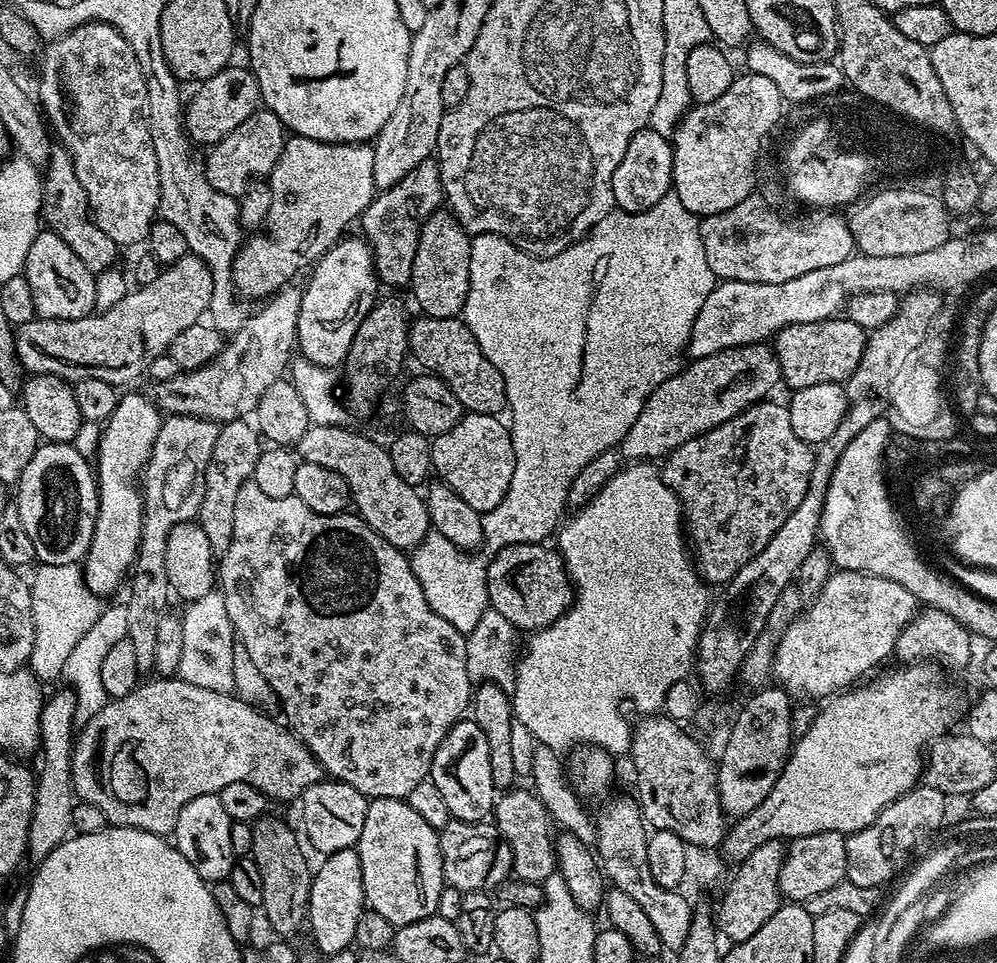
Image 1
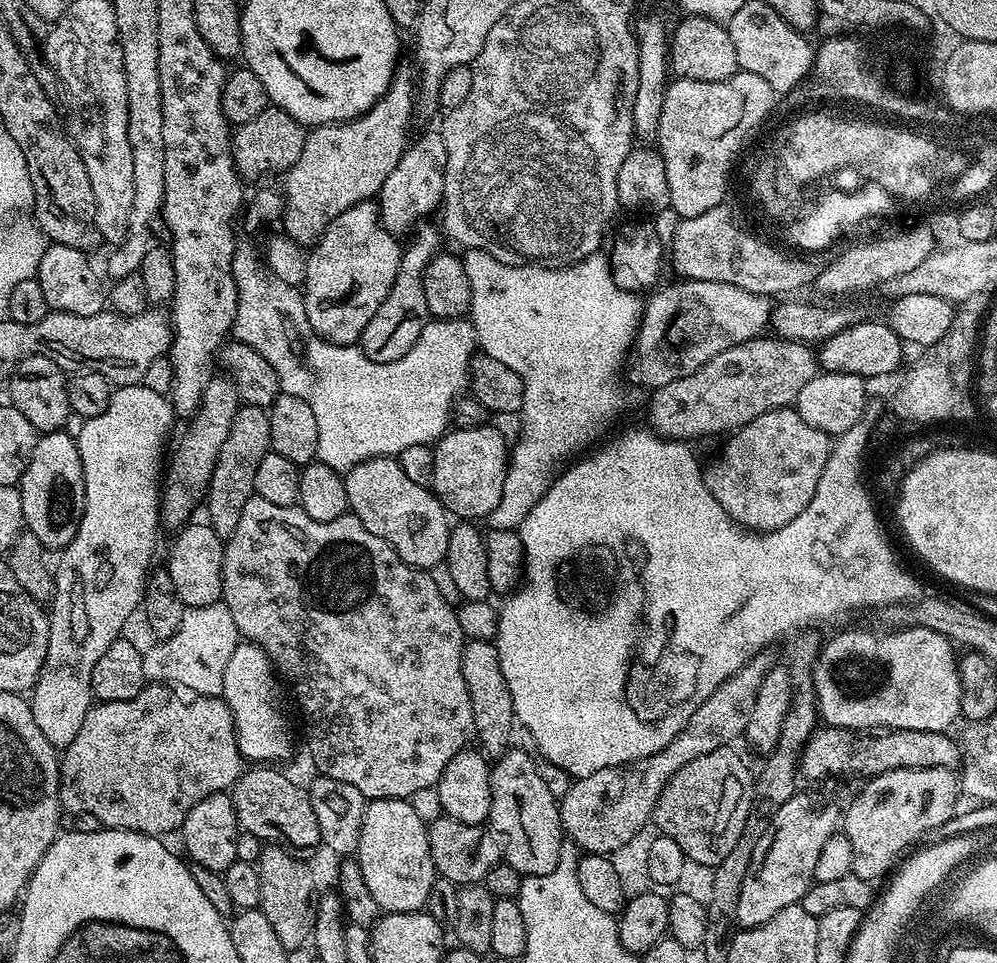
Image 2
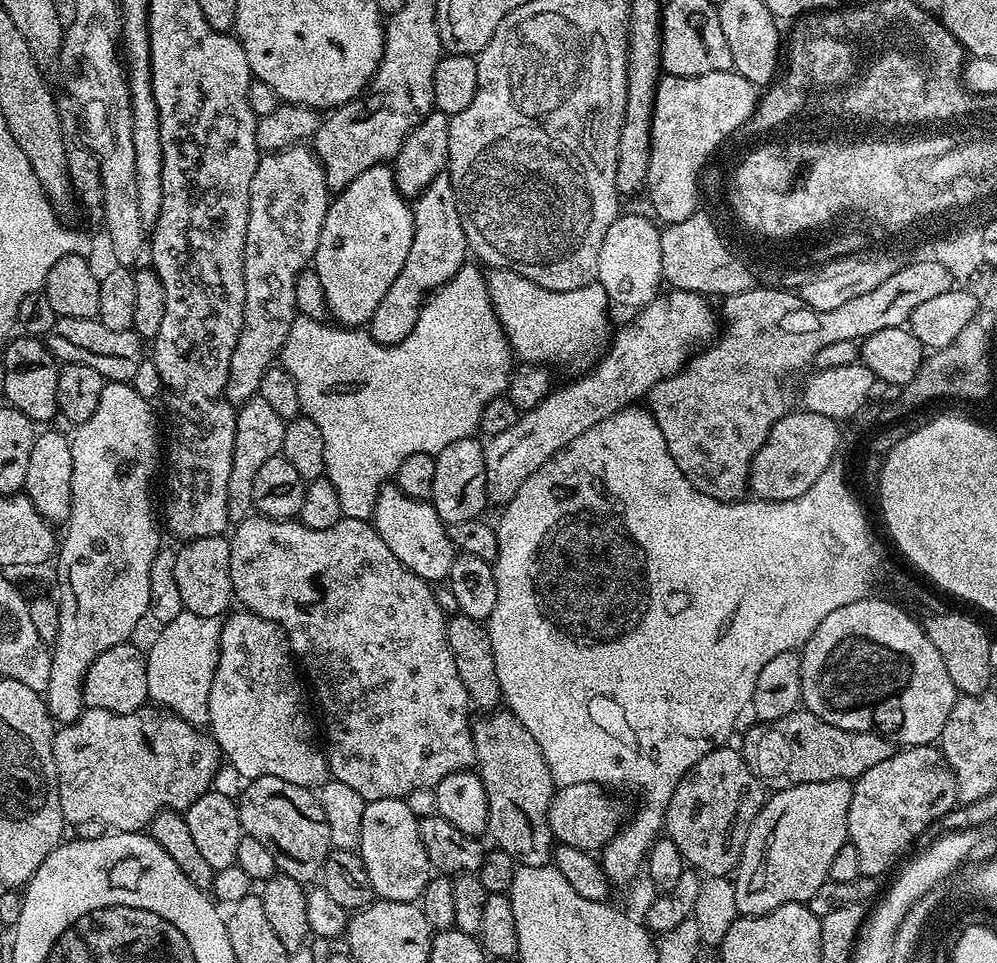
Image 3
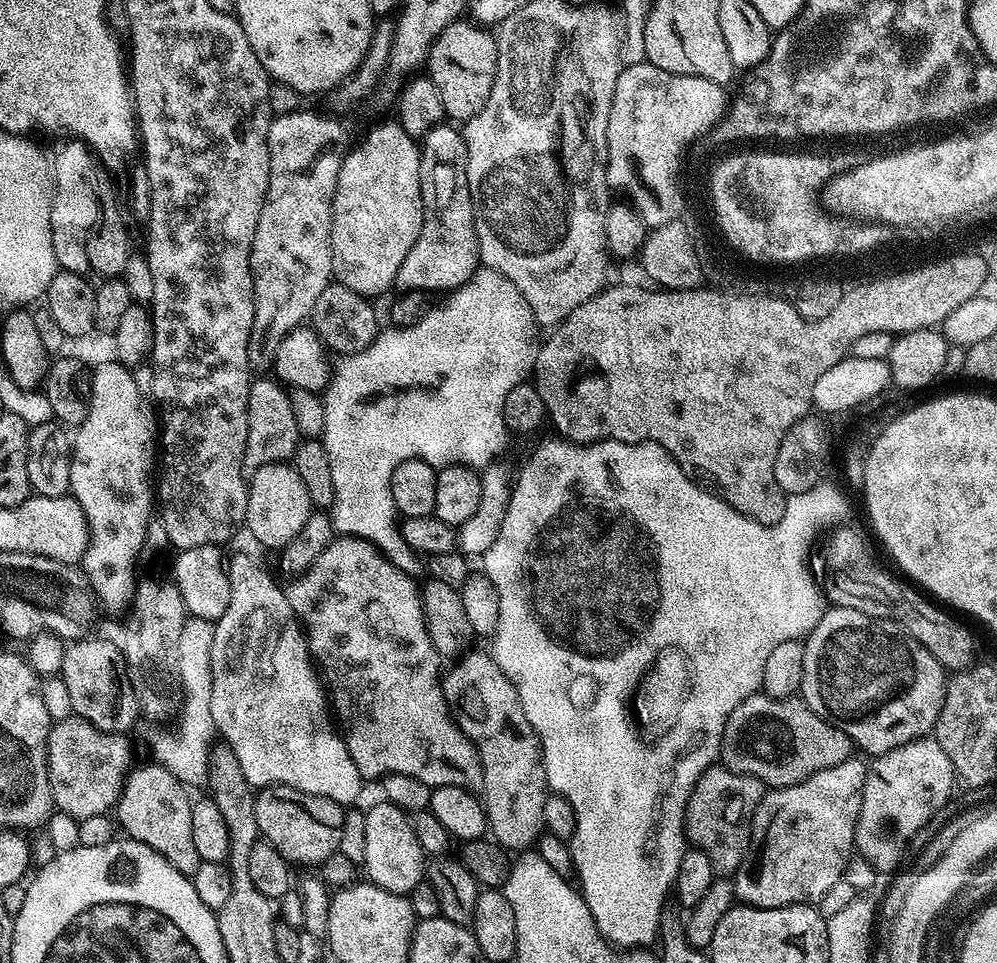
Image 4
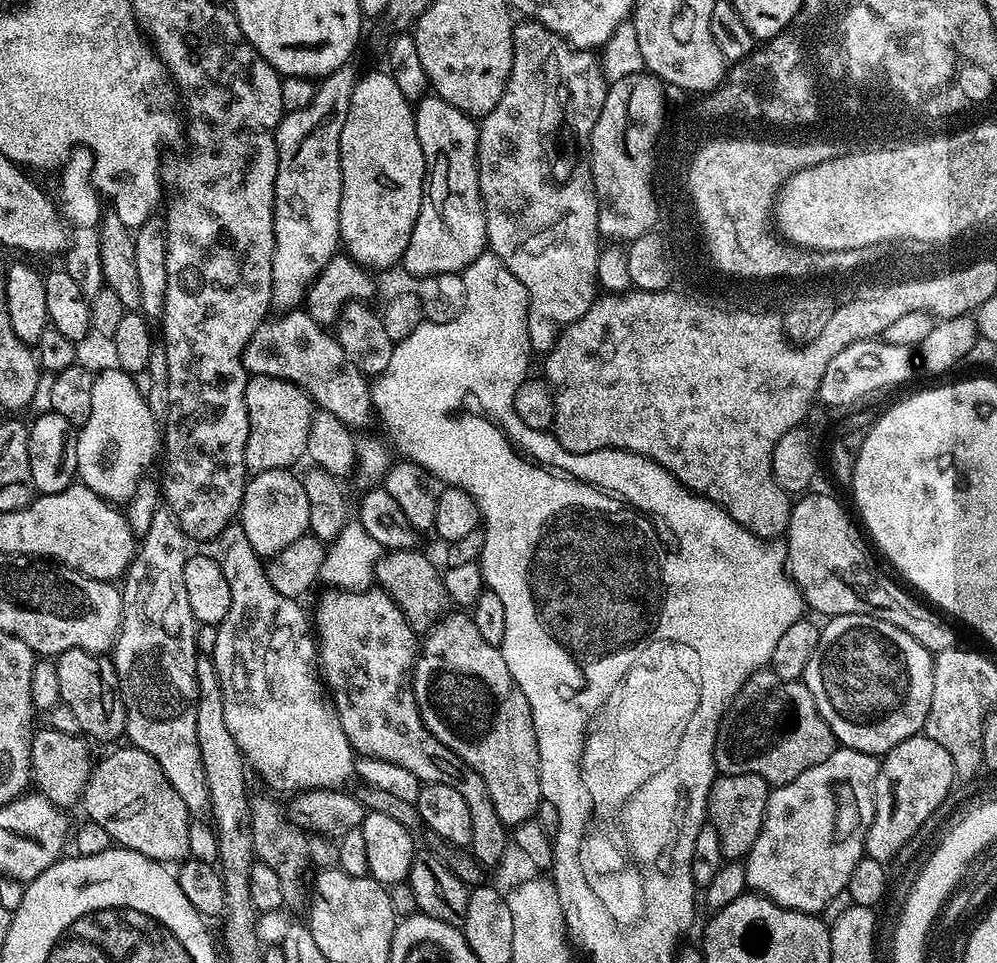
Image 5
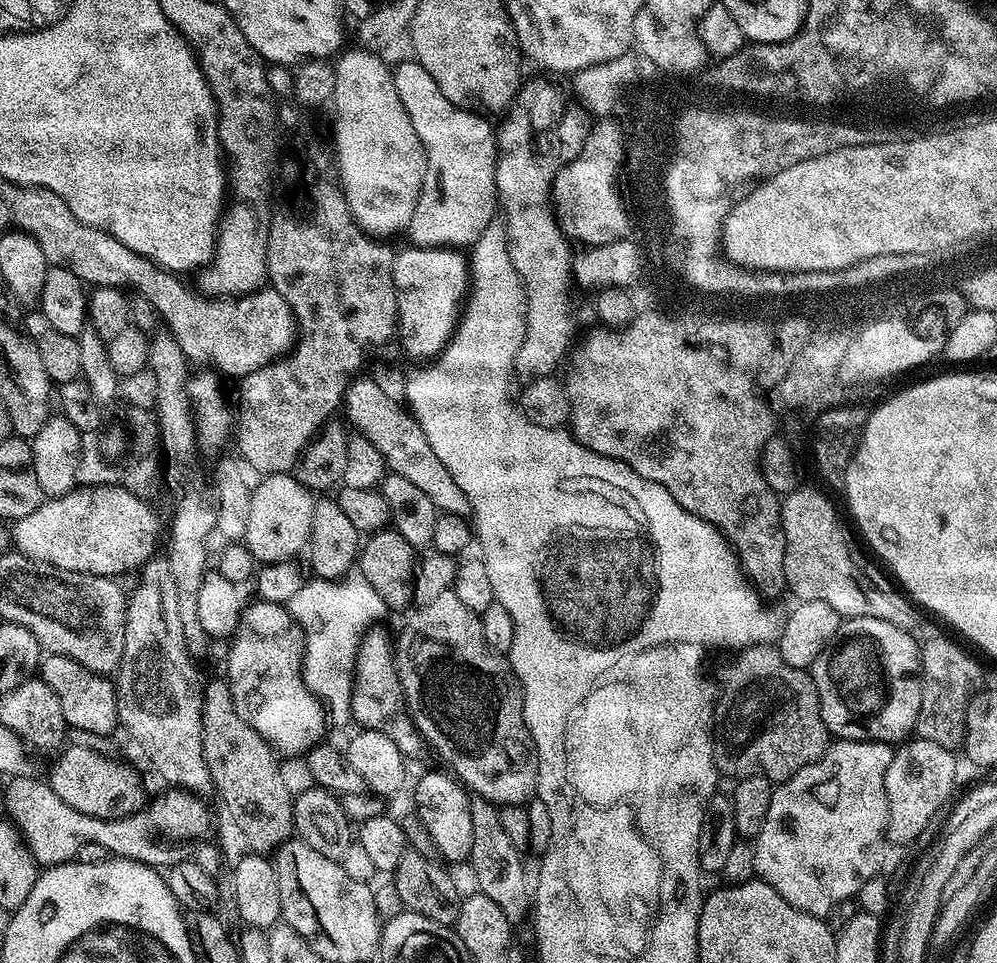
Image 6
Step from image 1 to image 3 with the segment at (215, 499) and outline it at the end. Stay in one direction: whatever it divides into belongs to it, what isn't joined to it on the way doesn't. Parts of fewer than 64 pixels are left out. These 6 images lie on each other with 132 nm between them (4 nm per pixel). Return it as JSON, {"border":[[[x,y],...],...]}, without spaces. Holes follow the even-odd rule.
{"border":[[[259,394],[239,405],[234,434],[234,456],[230,462],[230,480],[226,498],[229,521],[239,522],[253,515],[254,474],[258,474],[259,468],[268,459],[281,455],[280,447],[285,423],[286,421],[278,414],[278,410],[274,410],[274,406],[270,406],[270,402],[266,402]]]}

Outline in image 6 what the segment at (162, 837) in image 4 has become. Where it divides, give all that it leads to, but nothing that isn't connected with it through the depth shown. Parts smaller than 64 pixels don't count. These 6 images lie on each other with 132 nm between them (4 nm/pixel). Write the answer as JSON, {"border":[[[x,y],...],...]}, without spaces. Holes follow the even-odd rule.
{"border":[[[77,746],[65,747],[60,754],[60,761],[52,770],[50,783],[54,794],[58,794],[66,806],[74,806],[74,810],[82,814],[103,820],[120,820],[145,807],[144,784],[130,765],[119,764],[111,760],[111,755],[103,752]]]}

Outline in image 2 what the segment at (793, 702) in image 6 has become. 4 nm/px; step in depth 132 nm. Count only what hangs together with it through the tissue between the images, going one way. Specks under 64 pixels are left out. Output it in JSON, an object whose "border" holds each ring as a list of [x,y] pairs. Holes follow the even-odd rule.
{"border":[[[831,726],[817,727],[800,755],[799,775],[808,780],[824,780],[827,776],[840,776],[849,772],[859,778],[871,778],[903,768],[929,768],[942,766],[955,769],[962,760],[962,748],[951,740],[948,732],[927,732],[926,730],[884,730],[879,734],[857,734],[846,728]]]}

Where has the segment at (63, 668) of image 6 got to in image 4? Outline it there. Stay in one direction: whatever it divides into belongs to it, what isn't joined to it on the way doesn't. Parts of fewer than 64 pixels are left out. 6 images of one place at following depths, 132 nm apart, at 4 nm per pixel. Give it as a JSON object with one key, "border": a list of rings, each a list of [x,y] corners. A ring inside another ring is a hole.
{"border":[[[81,638],[65,647],[62,670],[58,676],[66,682],[75,715],[103,732],[127,733],[127,728],[138,717],[138,705],[128,677],[124,653],[119,643],[92,639]]]}

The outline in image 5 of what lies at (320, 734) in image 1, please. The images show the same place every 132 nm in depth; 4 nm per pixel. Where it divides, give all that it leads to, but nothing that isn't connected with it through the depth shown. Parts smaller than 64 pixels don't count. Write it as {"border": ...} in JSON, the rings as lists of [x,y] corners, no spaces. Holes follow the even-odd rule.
{"border":[[[379,587],[362,592],[324,591],[328,592],[321,594],[316,616],[314,612],[318,664],[353,753],[394,762],[424,784],[454,786],[470,810],[470,822],[474,822],[470,845],[474,858],[486,866],[498,863],[510,848],[510,832],[494,810],[482,774],[462,762],[454,750],[442,746],[422,722],[414,687],[418,634],[391,596]]]}

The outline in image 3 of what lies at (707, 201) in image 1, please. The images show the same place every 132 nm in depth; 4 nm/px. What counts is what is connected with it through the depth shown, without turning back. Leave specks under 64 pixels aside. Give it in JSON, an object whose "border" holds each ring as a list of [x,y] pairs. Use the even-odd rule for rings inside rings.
{"border":[[[715,72],[714,74],[702,74],[701,76],[670,76],[661,75],[658,86],[656,87],[656,101],[654,102],[654,114],[652,115],[652,149],[650,150],[650,166],[648,167],[648,178],[646,181],[646,193],[648,200],[652,203],[652,208],[656,211],[655,219],[665,225],[675,224],[679,218],[691,212],[693,200],[695,200],[695,178],[696,171],[700,164],[704,163],[704,158],[714,154],[721,143],[726,140],[727,135],[734,132],[741,125],[741,121],[752,109],[752,84],[746,78],[742,78],[737,72]]]}

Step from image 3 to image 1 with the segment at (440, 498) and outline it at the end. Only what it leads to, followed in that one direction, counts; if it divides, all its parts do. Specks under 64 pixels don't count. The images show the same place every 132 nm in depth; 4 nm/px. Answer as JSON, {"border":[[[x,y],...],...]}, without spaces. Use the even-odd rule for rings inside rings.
{"border":[[[470,412],[464,415],[446,434],[435,437],[431,441],[432,446],[432,466],[435,475],[443,480],[466,506],[486,513],[494,510],[502,498],[506,498],[506,490],[510,490],[510,478],[514,478],[514,446],[512,445],[512,434],[507,423],[500,421],[499,415],[478,414]]]}

